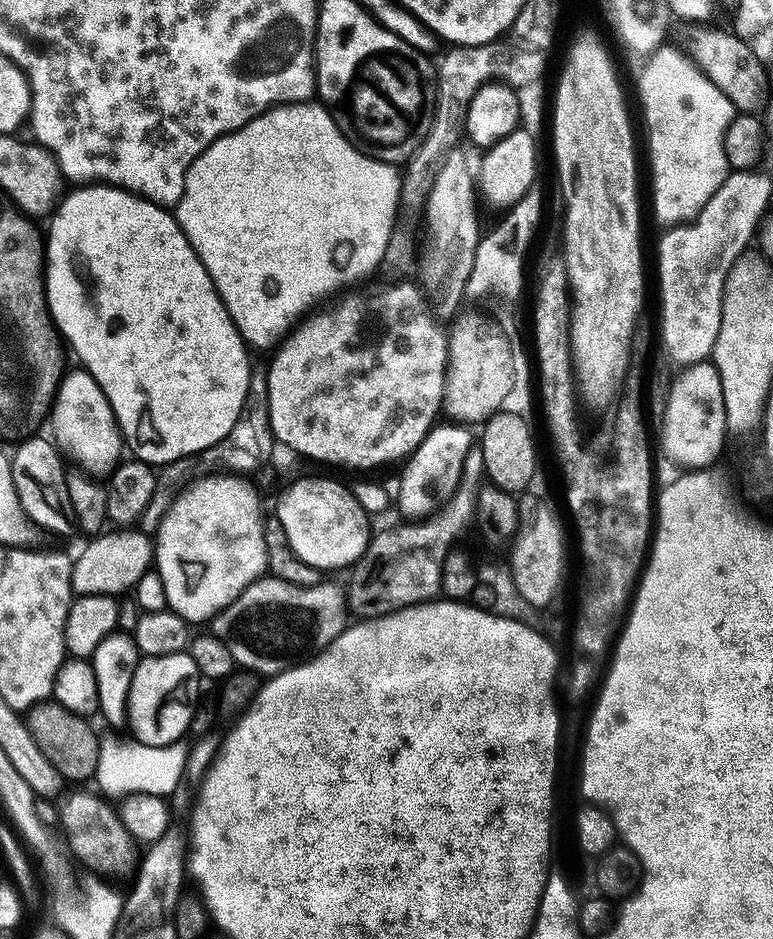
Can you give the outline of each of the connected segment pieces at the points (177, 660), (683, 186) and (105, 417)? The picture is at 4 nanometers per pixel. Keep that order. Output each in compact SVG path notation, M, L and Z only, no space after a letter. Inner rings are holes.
M187 651L178 654L145 656L134 670L134 682L130 682L127 723L137 741L146 746L166 747L183 741L190 726L193 712L192 695L196 692L198 673L194 658Z
M664 46L657 48L650 58L652 68L641 70L640 96L644 99L644 124L648 127L648 156L652 159L652 208L664 226L675 226L694 219L704 209L706 202L710 202L710 198L720 189L722 182L727 178L730 169L724 153L724 135L732 121L734 109L728 96L722 94L722 90L718 90L718 86L714 86L714 82L691 59L688 61L676 48L670 49L669 52L666 49L667 47Z
M83 370L65 371L61 375L56 395L50 405L51 412L52 428L56 431L55 443L65 453L78 454L82 461L89 464L87 467L94 468L92 470L98 474L104 470L111 471L116 467L121 459L120 448L122 452L120 427L106 394L102 394L102 386L94 382L90 373Z

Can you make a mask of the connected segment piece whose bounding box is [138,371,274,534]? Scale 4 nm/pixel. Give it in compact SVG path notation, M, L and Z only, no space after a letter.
M253 371L248 381L248 397L242 406L242 414L238 422L234 422L230 434L226 434L226 438L222 438L206 450L178 458L172 464L163 465L162 471L156 477L156 493L150 506L146 506L146 510L140 515L139 527L149 534L155 533L172 504L175 504L185 489L197 480L220 473L252 474L257 468L265 467L267 460L264 459L271 454L272 448L274 449L274 437L268 413L268 378L263 371Z

